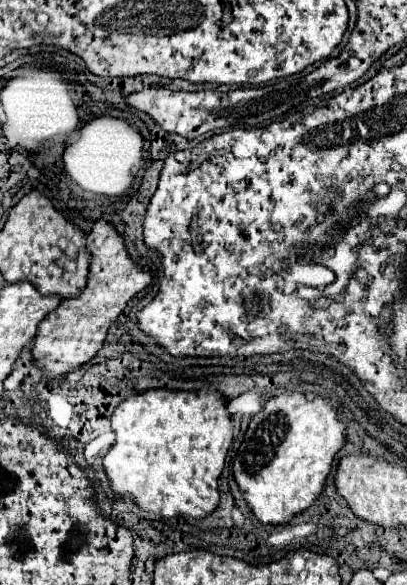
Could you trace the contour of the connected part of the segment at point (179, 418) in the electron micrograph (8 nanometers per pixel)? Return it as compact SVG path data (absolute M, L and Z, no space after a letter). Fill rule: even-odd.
M145 391L125 399L111 417L111 427L117 435L113 447L103 457L105 475L115 495L131 499L143 511L171 519L177 515L189 515L195 519L207 517L219 505L217 481L223 471L223 463L233 441L233 421L227 415L227 403L217 391Z

